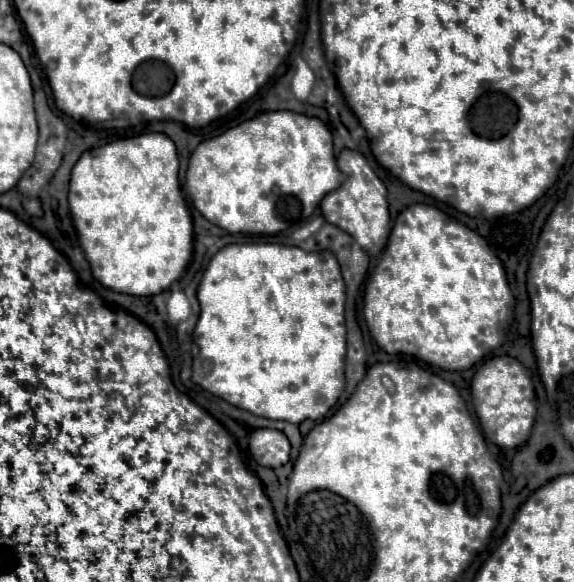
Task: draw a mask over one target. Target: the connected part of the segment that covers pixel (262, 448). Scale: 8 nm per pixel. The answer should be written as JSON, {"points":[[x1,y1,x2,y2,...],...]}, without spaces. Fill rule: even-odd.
{"points":[[255,430,249,440,249,452,259,466,279,468,289,462,289,440,279,430]]}

